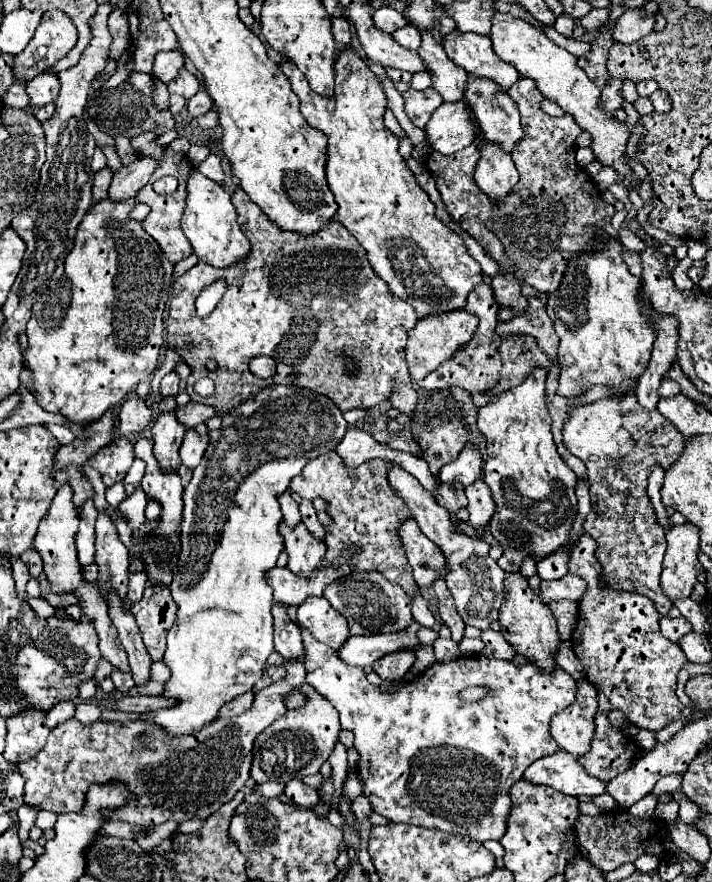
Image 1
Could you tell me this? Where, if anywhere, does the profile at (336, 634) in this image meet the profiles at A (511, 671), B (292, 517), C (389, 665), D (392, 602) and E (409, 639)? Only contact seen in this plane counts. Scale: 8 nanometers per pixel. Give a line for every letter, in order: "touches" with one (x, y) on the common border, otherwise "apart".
A: touches (318, 640)
B: apart
C: apart
D: touches (339, 612)
E: touches (343, 643)

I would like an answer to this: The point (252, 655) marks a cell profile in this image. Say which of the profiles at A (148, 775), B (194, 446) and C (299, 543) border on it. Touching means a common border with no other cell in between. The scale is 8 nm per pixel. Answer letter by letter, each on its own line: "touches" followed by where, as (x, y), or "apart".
A: touches (176, 736)
B: touches (204, 452)
C: touches (281, 535)

